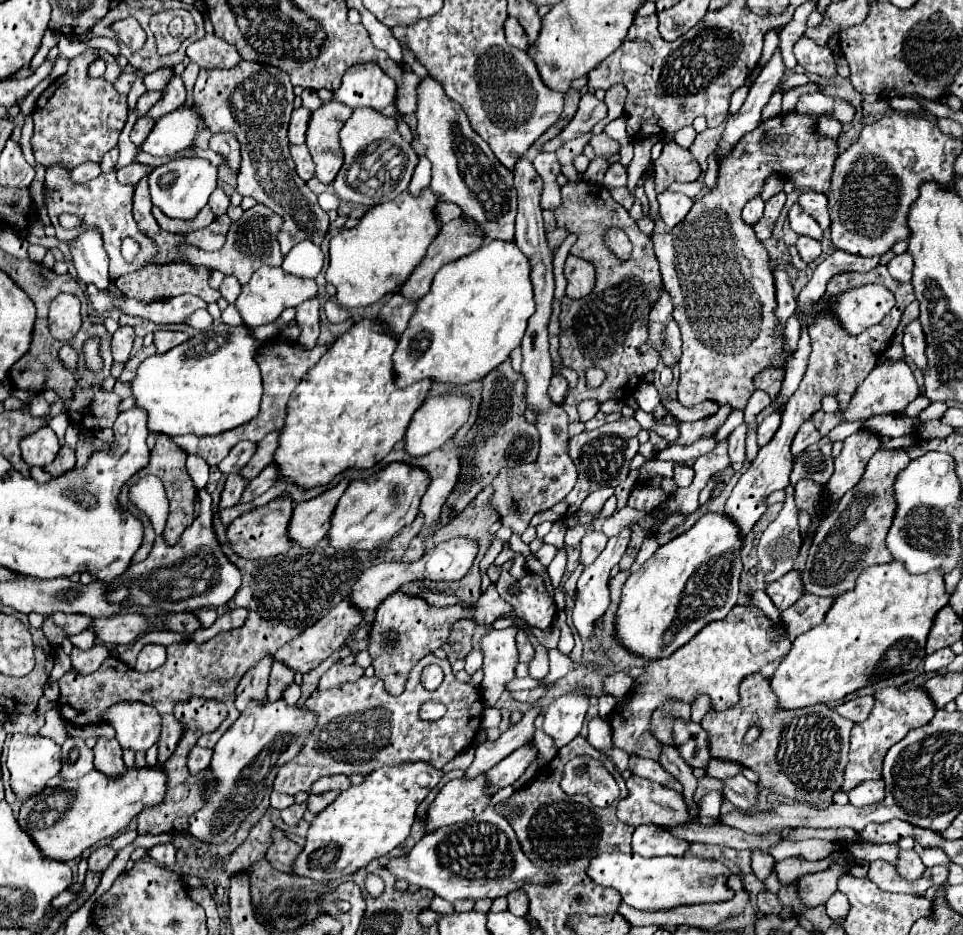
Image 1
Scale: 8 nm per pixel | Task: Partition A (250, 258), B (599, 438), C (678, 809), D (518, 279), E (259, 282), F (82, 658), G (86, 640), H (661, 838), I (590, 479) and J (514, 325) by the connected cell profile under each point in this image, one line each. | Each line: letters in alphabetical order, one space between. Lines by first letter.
A
B I
C
D J
E
F
G
H

